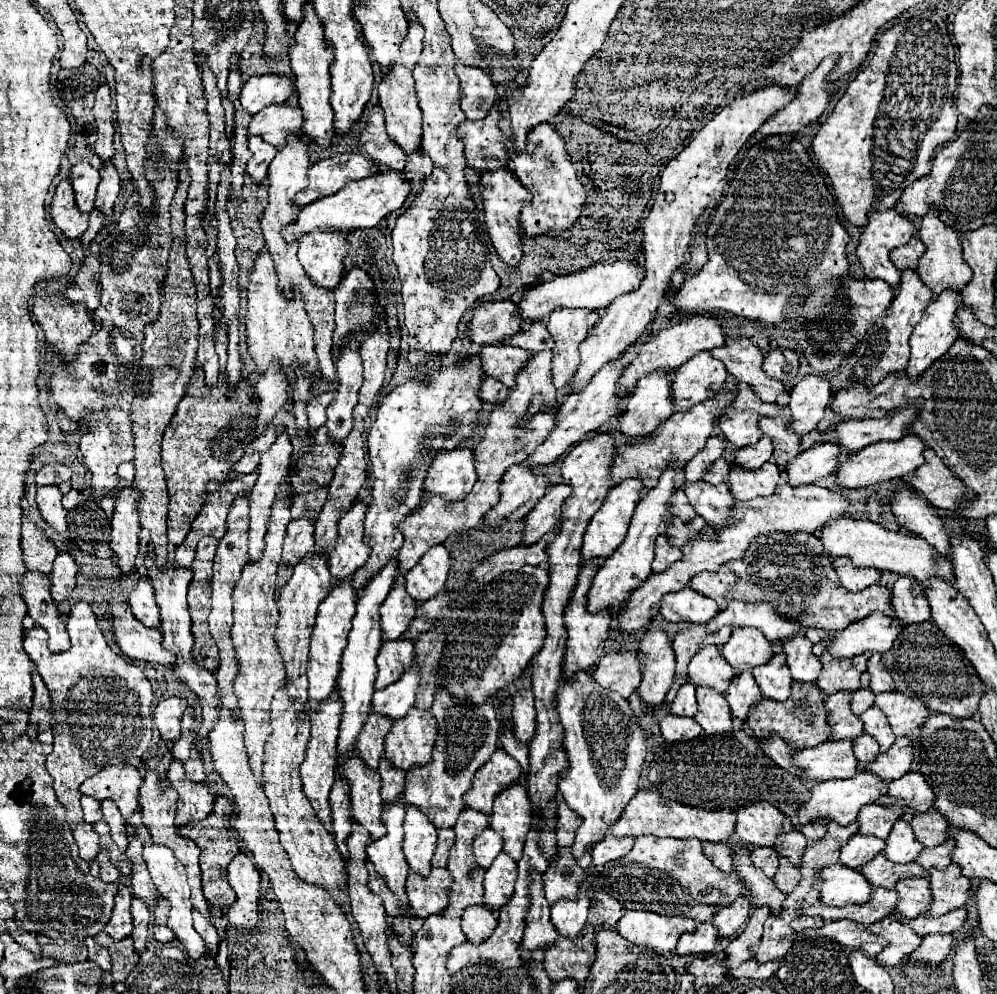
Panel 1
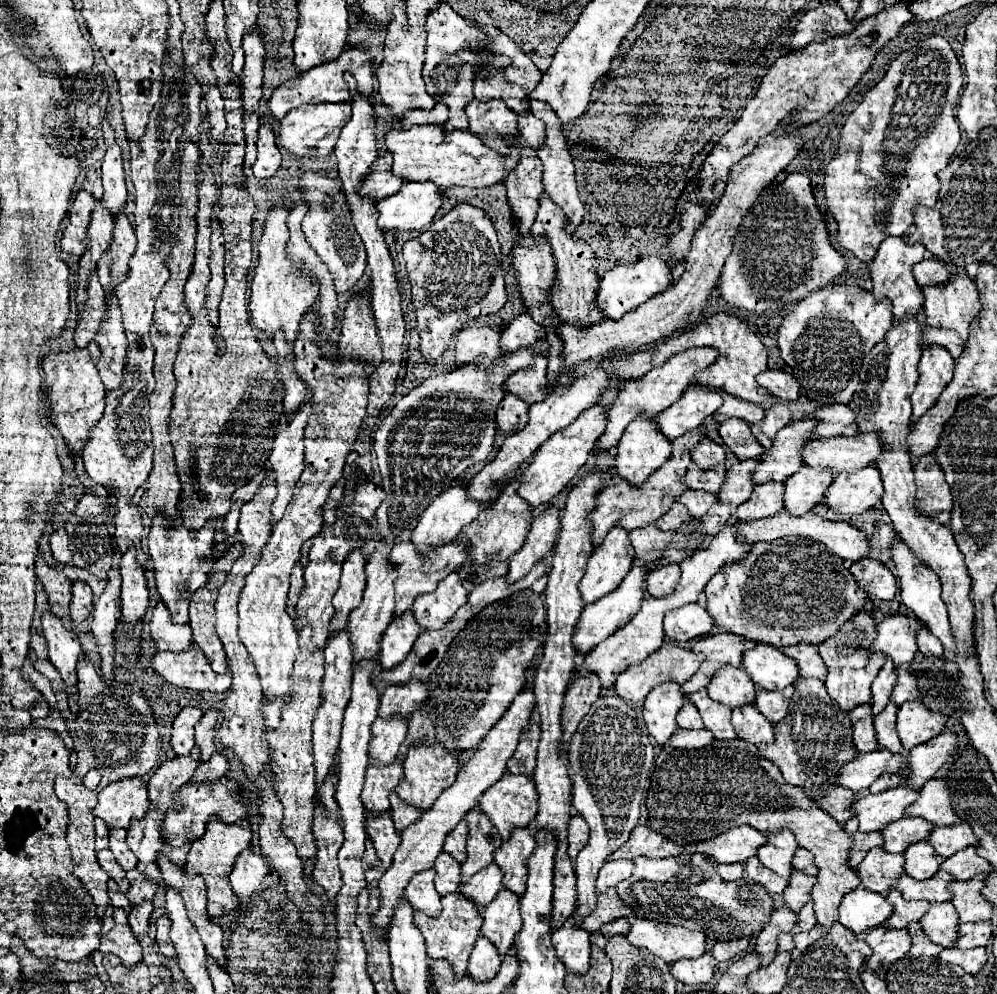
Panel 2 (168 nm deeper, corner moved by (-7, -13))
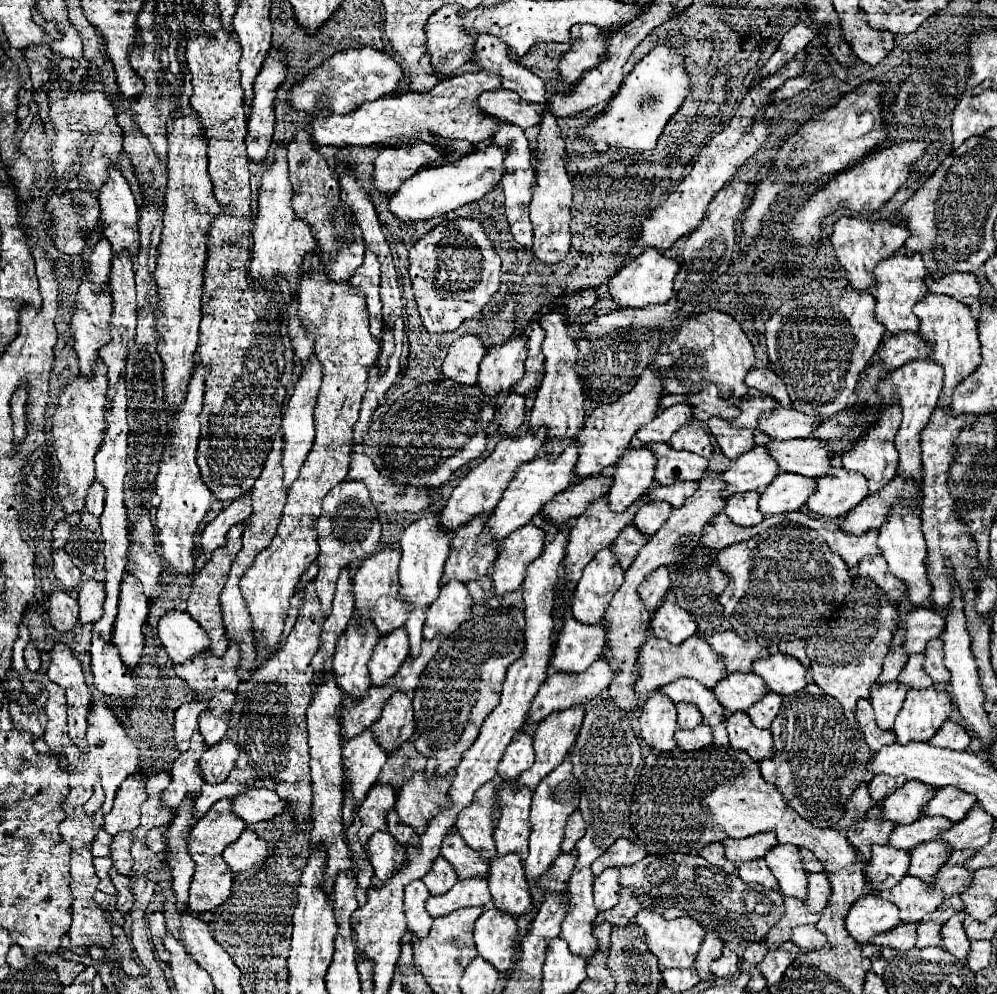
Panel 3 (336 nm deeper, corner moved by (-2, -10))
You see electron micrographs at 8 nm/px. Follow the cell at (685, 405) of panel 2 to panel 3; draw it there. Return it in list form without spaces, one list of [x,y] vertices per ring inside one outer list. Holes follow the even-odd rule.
[[[673,405],[665,411],[661,411],[653,421],[643,425],[637,431],[637,439],[641,443],[657,443],[657,441],[669,441],[671,435],[681,429],[689,419],[693,417],[693,405]]]

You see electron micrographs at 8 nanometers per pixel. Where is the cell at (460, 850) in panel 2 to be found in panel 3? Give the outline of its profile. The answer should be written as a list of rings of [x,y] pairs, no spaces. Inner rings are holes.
[[[457,831],[449,833],[443,839],[441,855],[451,863],[451,867],[459,875],[459,879],[487,877],[487,873],[489,873],[489,861],[481,859],[479,853],[469,849]]]

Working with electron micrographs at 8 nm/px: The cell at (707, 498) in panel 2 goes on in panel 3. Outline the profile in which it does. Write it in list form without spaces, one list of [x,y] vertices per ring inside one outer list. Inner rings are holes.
[[[683,481],[683,483],[673,483],[673,485],[653,485],[649,489],[649,499],[651,501],[667,501],[673,507],[681,507],[687,497],[691,497],[699,485],[695,481]]]

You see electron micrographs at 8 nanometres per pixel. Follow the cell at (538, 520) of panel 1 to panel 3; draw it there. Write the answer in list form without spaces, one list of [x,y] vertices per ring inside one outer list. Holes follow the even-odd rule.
[[[529,523],[517,529],[517,533],[501,539],[499,543],[499,559],[493,565],[491,579],[495,585],[495,593],[505,595],[507,591],[513,591],[523,583],[527,565],[541,555],[545,531]]]

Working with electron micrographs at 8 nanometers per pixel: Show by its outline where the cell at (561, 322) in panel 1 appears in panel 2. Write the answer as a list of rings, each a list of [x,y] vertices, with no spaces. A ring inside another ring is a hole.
[[[542,194],[540,198],[540,208],[538,208],[538,216],[536,220],[540,220],[544,224],[548,242],[552,246],[552,256],[556,260],[556,288],[552,290],[552,304],[558,312],[558,318],[564,320],[566,324],[572,326],[592,326],[596,322],[600,322],[604,316],[598,312],[598,308],[594,308],[594,296],[598,290],[598,274],[596,274],[596,258],[592,254],[592,250],[588,248],[586,242],[582,240],[574,240],[566,230],[566,216],[562,212],[562,208],[558,208],[546,194]]]

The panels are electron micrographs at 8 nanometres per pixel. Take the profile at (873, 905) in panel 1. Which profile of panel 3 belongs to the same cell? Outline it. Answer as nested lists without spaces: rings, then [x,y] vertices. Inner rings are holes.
[[[905,875],[891,889],[889,901],[899,907],[901,923],[917,923],[923,919],[925,913],[935,911],[943,903],[937,889],[929,889],[927,883],[911,875]]]

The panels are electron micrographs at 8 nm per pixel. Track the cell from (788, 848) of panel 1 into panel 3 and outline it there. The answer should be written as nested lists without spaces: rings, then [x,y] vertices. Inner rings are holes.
[[[801,849],[801,855],[803,855],[803,865],[809,873],[817,873],[817,871],[823,871],[823,865],[813,857],[813,853],[809,853],[807,849]]]

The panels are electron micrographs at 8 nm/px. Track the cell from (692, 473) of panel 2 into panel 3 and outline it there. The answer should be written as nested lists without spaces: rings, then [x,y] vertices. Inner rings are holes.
[[[649,443],[649,449],[657,455],[655,481],[659,485],[671,485],[675,481],[701,481],[709,461],[689,451],[675,451],[669,443]]]

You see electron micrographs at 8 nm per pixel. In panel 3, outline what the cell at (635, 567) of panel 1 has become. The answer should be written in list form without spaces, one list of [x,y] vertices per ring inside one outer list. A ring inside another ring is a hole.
[[[569,615],[557,637],[551,655],[551,667],[565,673],[585,671],[587,665],[593,663],[605,647],[605,635],[607,629],[603,619],[595,625],[583,625]]]

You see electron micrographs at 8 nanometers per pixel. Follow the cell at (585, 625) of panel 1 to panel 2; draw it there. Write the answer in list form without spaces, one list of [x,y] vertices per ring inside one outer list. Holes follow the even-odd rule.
[[[584,676],[576,678],[566,692],[564,706],[562,706],[562,748],[566,748],[580,724],[580,720],[586,716],[590,706],[596,702],[600,694],[600,682],[598,676]]]

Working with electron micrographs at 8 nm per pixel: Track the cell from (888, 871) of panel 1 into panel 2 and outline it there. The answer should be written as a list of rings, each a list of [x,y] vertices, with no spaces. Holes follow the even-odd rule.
[[[938,870],[930,880],[914,880],[904,874],[894,888],[898,888],[904,900],[928,900],[928,902],[950,902],[952,892],[946,892],[946,884],[952,882],[954,876]]]

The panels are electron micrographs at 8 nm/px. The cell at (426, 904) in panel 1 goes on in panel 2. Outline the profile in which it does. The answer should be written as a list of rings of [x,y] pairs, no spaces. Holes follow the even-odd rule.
[[[446,894],[442,898],[442,914],[438,918],[428,918],[422,912],[414,912],[414,924],[420,928],[420,932],[424,936],[428,956],[448,960],[452,964],[454,976],[462,978],[466,974],[466,964],[468,964],[468,956],[474,948],[474,942],[480,936],[482,916],[480,916],[478,908],[474,908],[474,904],[466,902],[466,898],[462,900],[462,896],[458,896],[458,894]]]

